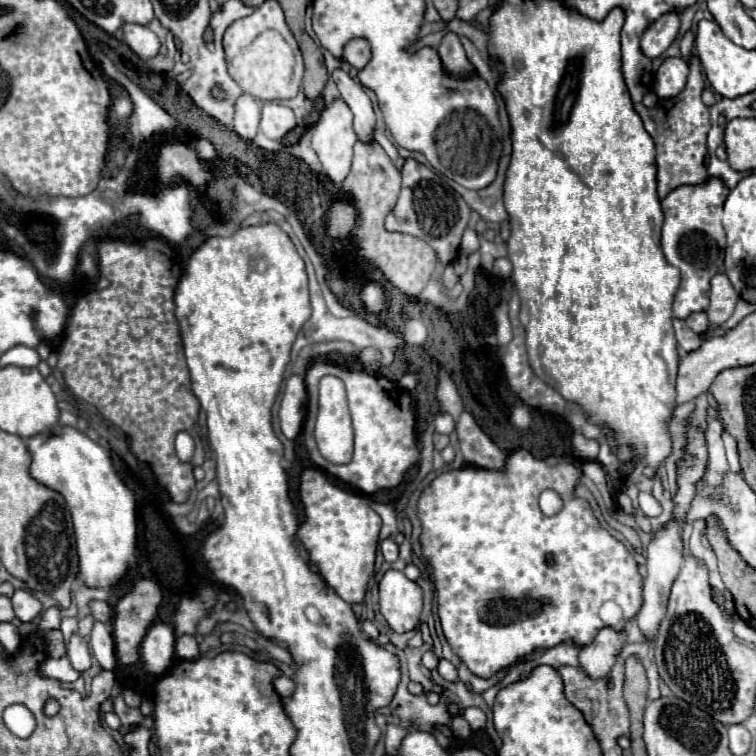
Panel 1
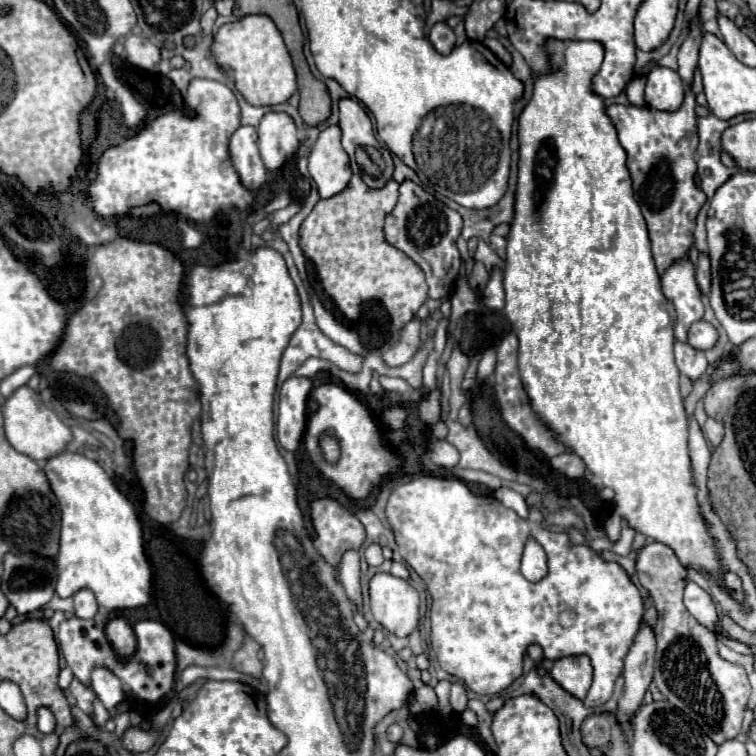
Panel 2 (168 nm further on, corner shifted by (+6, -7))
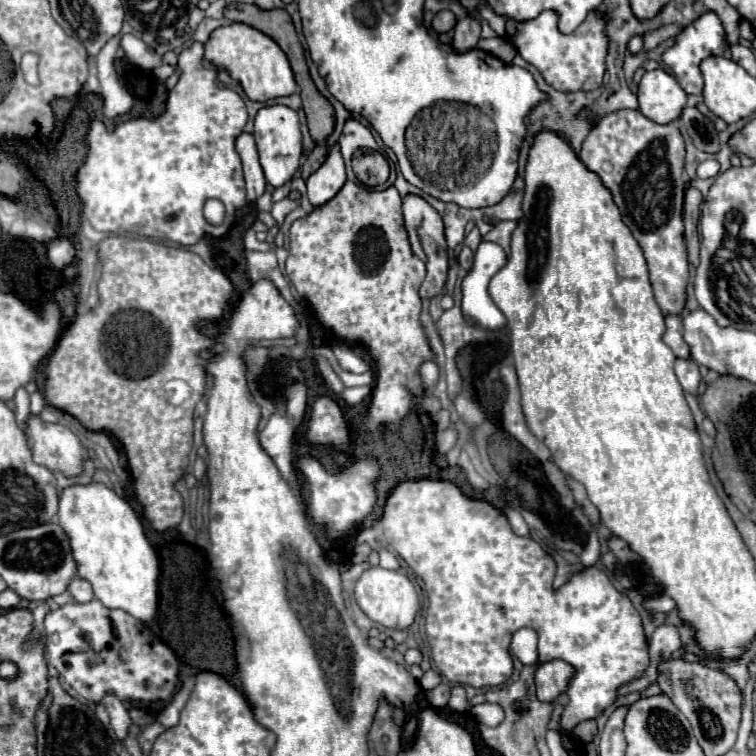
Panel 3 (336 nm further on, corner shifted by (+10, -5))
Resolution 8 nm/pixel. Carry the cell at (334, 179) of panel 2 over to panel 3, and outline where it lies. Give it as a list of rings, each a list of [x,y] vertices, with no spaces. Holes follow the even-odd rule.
[[[336,145],[330,149],[326,163],[308,177],[306,187],[308,187],[308,199],[314,207],[322,207],[328,203],[346,183],[346,169],[344,169],[344,159],[338,151],[340,147]]]

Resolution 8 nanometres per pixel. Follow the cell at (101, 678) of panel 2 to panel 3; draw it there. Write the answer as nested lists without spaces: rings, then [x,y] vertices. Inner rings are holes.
[[[106,695],[102,703],[106,705],[106,709],[108,709],[108,713],[110,713],[110,725],[112,725],[114,733],[116,733],[116,737],[118,737],[120,741],[124,741],[126,735],[128,735],[128,729],[130,729],[130,725],[132,725],[132,719],[130,719],[126,707],[124,707],[122,701],[116,699],[114,695]]]

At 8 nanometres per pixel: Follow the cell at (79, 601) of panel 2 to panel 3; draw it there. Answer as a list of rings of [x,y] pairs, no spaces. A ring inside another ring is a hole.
[[[74,577],[72,583],[70,583],[70,587],[68,587],[68,591],[72,593],[74,601],[78,601],[78,603],[88,603],[88,601],[94,599],[92,585],[86,579],[82,579],[82,577]]]

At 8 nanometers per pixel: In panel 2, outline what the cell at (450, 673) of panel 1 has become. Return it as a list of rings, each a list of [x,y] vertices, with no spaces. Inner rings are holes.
[[[452,683],[452,693],[450,693],[450,701],[452,701],[452,709],[462,713],[466,709],[468,697],[466,697],[466,689],[460,683]]]

